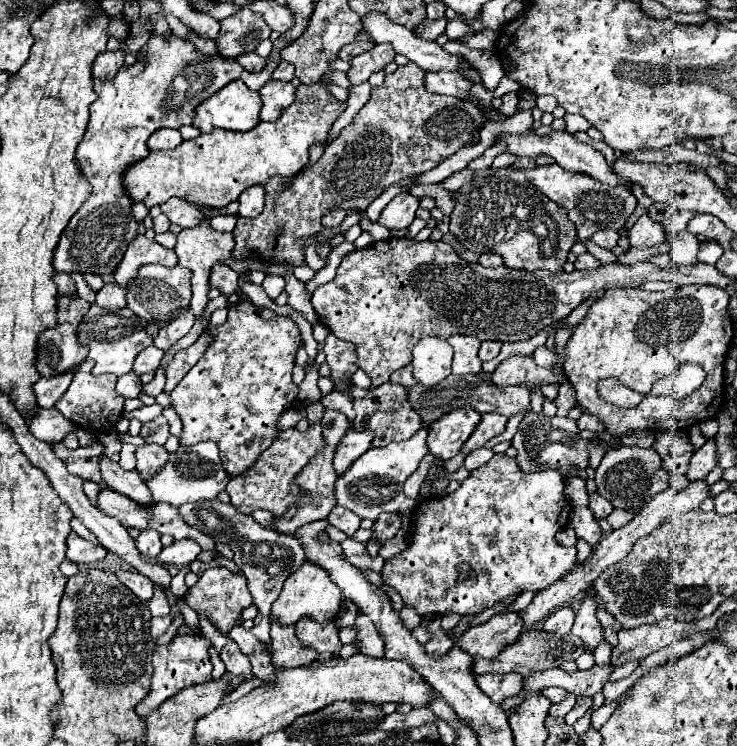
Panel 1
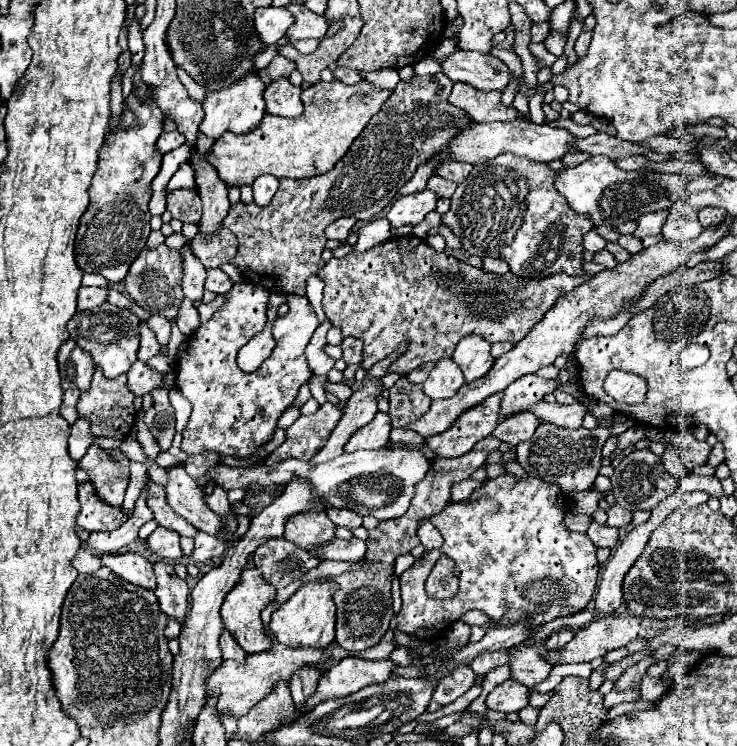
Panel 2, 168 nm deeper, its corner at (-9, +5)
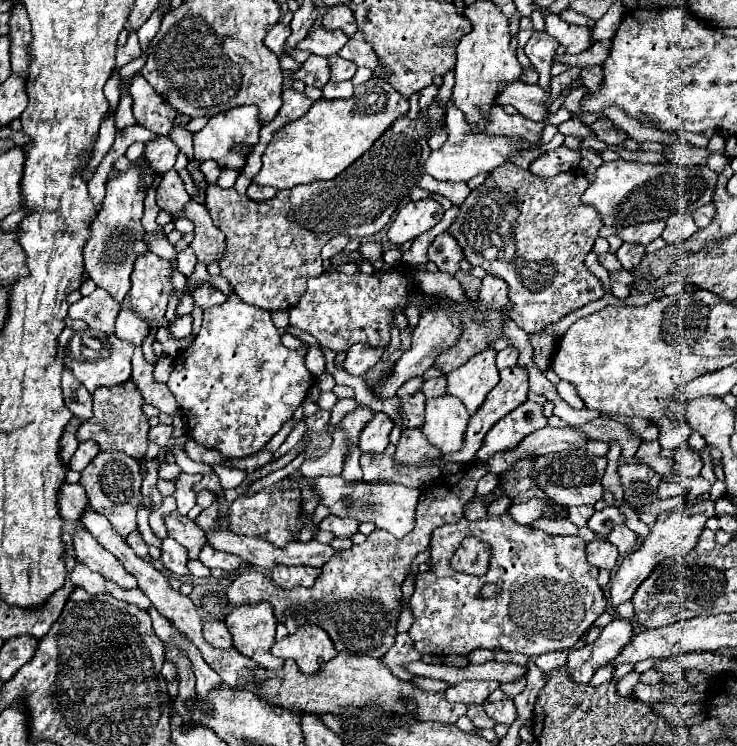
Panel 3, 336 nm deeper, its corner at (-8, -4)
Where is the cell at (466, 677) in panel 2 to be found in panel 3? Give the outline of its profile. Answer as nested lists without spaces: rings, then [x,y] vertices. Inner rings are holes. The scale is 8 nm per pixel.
[[[469,704],[467,706],[467,718],[479,728],[493,728],[495,726],[495,722],[485,714],[483,704],[479,704],[479,706],[477,704]]]

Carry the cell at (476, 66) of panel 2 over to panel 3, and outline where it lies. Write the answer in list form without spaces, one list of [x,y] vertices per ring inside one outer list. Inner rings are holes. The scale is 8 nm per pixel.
[[[515,80],[515,84],[507,84],[507,88],[503,88],[503,92],[499,92],[495,102],[501,104],[501,106],[511,104],[525,118],[529,118],[533,122],[543,122],[543,118],[545,118],[543,104],[545,104],[547,98],[549,96],[545,94],[543,88]]]

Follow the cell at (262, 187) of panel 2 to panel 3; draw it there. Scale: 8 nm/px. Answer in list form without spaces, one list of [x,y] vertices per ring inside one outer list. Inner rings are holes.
[[[251,184],[247,188],[247,196],[255,202],[267,202],[275,196],[275,192],[277,192],[275,188],[267,188],[267,186],[259,186],[259,184]]]

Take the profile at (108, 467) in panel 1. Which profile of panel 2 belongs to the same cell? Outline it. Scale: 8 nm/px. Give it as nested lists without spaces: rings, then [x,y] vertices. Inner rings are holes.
[[[146,481],[146,491],[148,491],[148,507],[152,509],[152,513],[154,513],[154,519],[162,525],[162,527],[166,527],[166,529],[172,529],[172,531],[176,531],[176,533],[180,533],[180,535],[184,535],[184,537],[194,537],[198,531],[196,531],[196,527],[192,527],[186,519],[180,519],[180,515],[176,515],[172,509],[170,509],[170,505],[168,505],[168,501],[166,501],[166,491],[160,487],[160,485],[156,485],[154,481]]]

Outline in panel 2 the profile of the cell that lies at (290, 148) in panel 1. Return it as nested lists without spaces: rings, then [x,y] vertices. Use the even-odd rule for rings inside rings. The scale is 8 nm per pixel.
[[[340,81],[316,83],[302,91],[304,113],[296,119],[264,115],[260,125],[248,133],[230,133],[220,137],[212,153],[204,155],[218,171],[220,179],[232,185],[252,185],[256,177],[270,173],[278,179],[306,179],[314,175],[328,173],[350,149],[354,139],[364,131],[368,121],[382,109],[392,89],[374,87],[370,81],[360,81],[356,85],[344,85]]]

